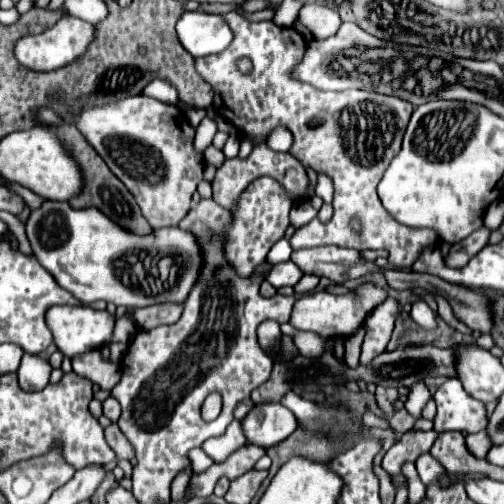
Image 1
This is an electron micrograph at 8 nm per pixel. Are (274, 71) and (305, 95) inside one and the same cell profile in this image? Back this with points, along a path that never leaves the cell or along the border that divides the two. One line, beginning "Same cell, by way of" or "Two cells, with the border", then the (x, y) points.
Same cell, by way of (288, 86)

